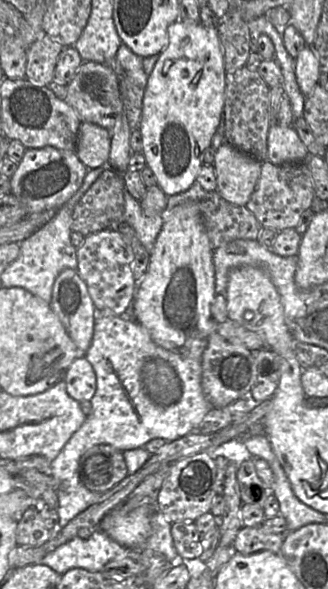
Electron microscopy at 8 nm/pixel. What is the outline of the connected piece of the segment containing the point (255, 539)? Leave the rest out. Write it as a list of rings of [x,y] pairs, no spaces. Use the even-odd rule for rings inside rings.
[[[261,525],[255,527],[242,527],[233,543],[236,552],[243,555],[250,555],[259,551],[271,551],[279,554],[283,542],[289,531],[280,534],[267,534]]]

